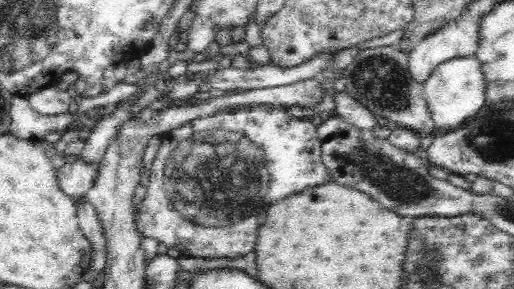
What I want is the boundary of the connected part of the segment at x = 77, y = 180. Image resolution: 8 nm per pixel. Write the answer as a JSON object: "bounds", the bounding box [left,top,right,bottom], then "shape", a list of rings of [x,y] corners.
{"bounds":[57,157,100,197],"shape":[[[81,157],[65,163],[57,169],[57,180],[63,192],[70,197],[85,195],[87,191],[94,185],[99,170],[100,161],[94,163],[86,163]]]}

